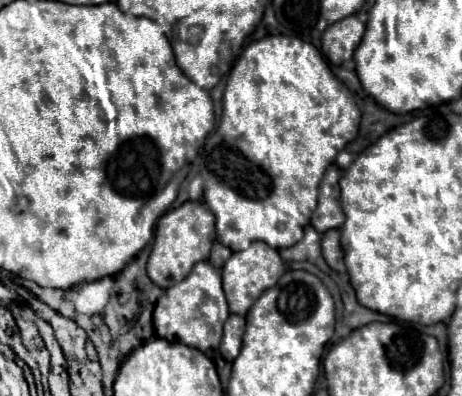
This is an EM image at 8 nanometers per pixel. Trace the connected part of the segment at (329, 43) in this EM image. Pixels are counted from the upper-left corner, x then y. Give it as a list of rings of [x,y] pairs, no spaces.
[[[342,18],[330,24],[322,34],[322,54],[330,64],[342,64],[352,58],[354,48],[364,36],[364,24],[356,18]]]

